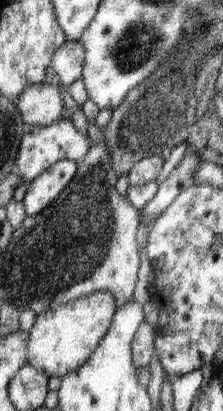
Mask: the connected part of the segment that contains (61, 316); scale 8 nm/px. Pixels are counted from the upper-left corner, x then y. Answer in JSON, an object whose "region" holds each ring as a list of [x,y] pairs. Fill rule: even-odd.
{"region":[[[110,291],[56,304],[50,310],[36,315],[36,321],[29,332],[28,364],[42,369],[50,376],[66,376],[77,372],[93,356],[105,338],[117,312],[117,298]]]}

